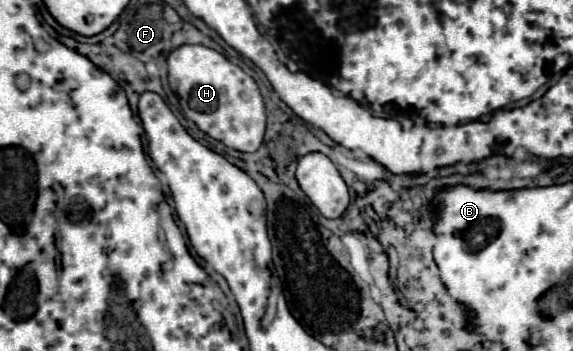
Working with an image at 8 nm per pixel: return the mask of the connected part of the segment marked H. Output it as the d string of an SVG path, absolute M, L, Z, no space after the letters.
M182 45L174 49L174 53L170 53L168 57L168 83L170 89L178 95L184 115L192 119L210 137L222 141L230 149L248 151L248 153L256 151L262 145L264 129L266 129L266 109L264 109L260 89L250 75L246 75L238 65L230 63L218 51L208 49L204 45Z

